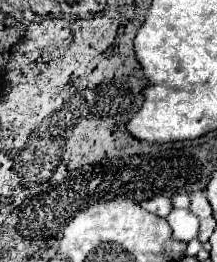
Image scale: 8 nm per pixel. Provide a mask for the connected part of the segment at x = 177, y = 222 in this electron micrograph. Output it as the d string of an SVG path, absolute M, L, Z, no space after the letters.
M173 210L169 216L165 216L173 230L173 238L181 242L189 242L197 234L197 218L189 214L189 210Z

